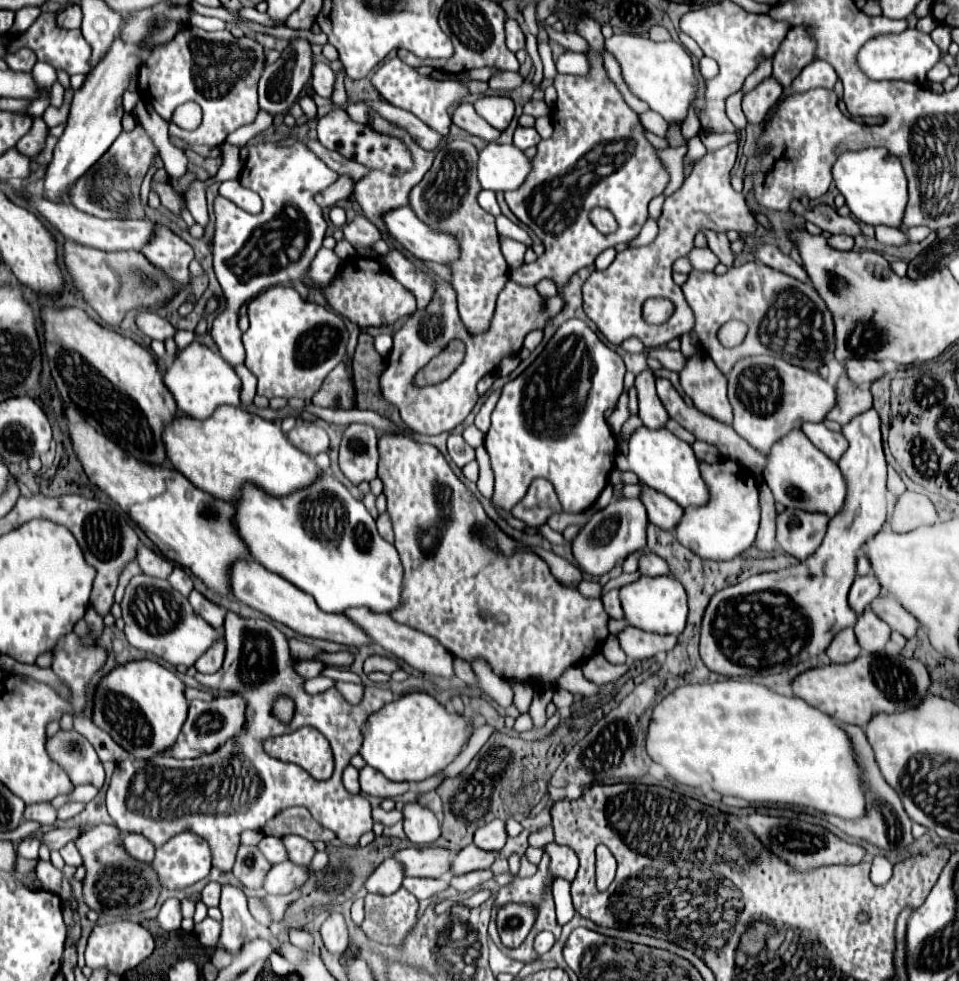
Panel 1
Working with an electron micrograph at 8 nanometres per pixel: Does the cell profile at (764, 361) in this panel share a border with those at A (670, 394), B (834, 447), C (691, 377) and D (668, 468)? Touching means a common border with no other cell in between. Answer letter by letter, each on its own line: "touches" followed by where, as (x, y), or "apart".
A: touches (748, 441)
B: touches (810, 422)
C: touches (729, 401)
D: apart

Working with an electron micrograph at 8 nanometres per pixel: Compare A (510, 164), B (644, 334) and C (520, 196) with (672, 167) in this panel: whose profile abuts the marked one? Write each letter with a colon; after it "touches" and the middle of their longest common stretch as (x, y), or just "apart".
A: apart
B: touches (677, 190)
C: touches (664, 168)

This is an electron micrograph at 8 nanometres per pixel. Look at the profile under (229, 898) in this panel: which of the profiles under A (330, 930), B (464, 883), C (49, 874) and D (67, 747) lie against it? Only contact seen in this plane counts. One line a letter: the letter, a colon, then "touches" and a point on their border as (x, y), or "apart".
A: apart
B: apart
C: apart
D: apart

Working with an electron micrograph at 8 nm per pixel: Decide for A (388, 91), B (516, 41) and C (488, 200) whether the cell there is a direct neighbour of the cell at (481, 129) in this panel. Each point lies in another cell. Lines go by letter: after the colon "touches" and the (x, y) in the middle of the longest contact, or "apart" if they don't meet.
A: touches (459, 103)
B: apart
C: apart

